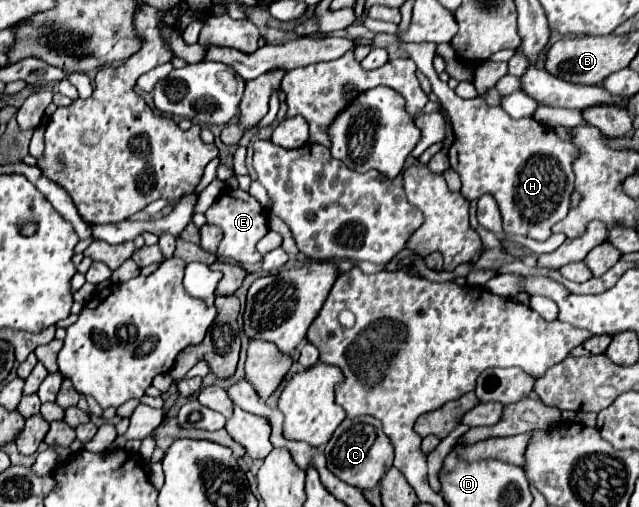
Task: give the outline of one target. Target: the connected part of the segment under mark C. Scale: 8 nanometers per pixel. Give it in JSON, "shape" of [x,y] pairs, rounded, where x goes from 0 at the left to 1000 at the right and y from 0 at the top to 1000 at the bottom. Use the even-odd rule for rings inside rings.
{"shape":[[[582,819],[563,822],[541,822],[523,850],[520,866],[507,882],[507,897],[513,909],[513,925],[535,949],[560,961],[560,964],[582,964],[595,953],[604,929],[613,921],[617,909],[617,878],[610,862],[601,854],[598,834]]]}

